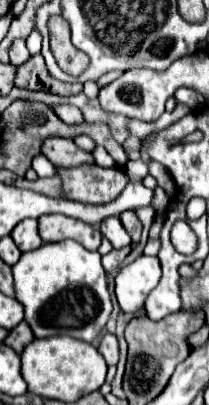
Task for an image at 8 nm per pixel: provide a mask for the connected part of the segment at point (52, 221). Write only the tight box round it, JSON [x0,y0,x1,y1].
[38,214,102,250]

